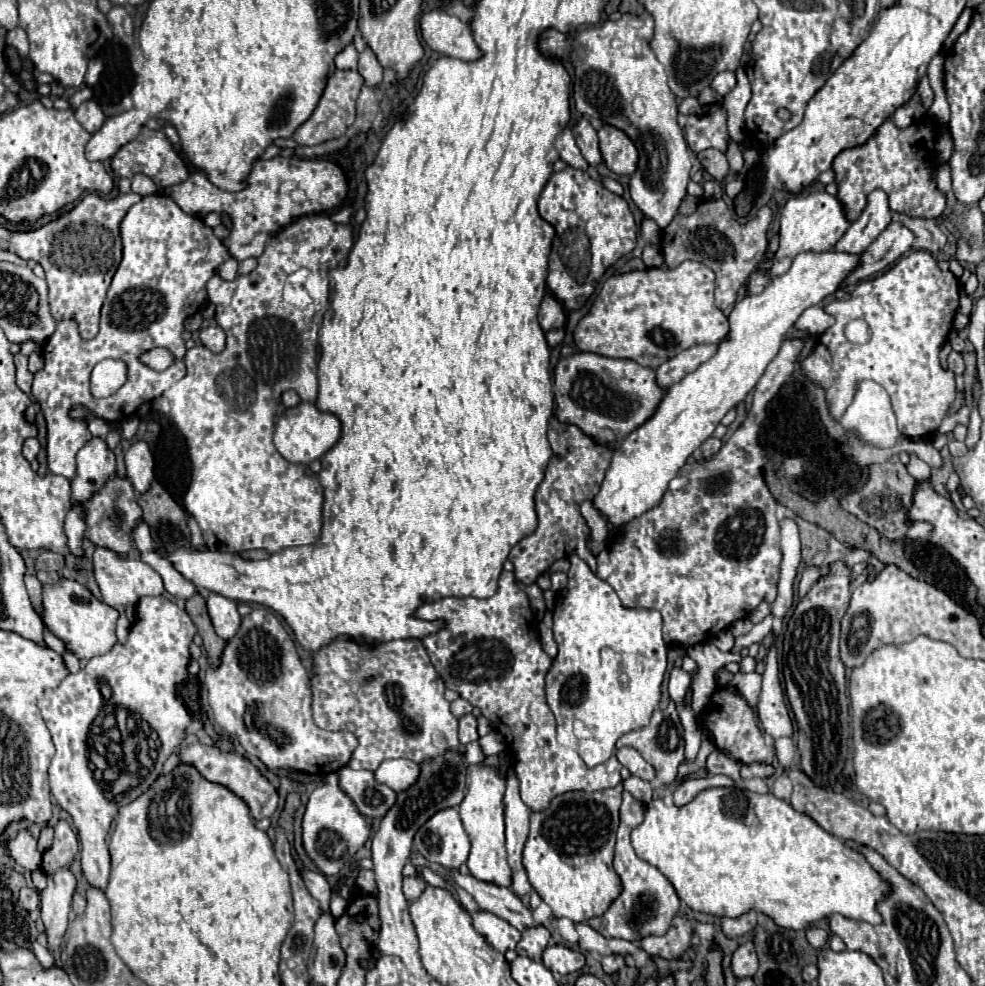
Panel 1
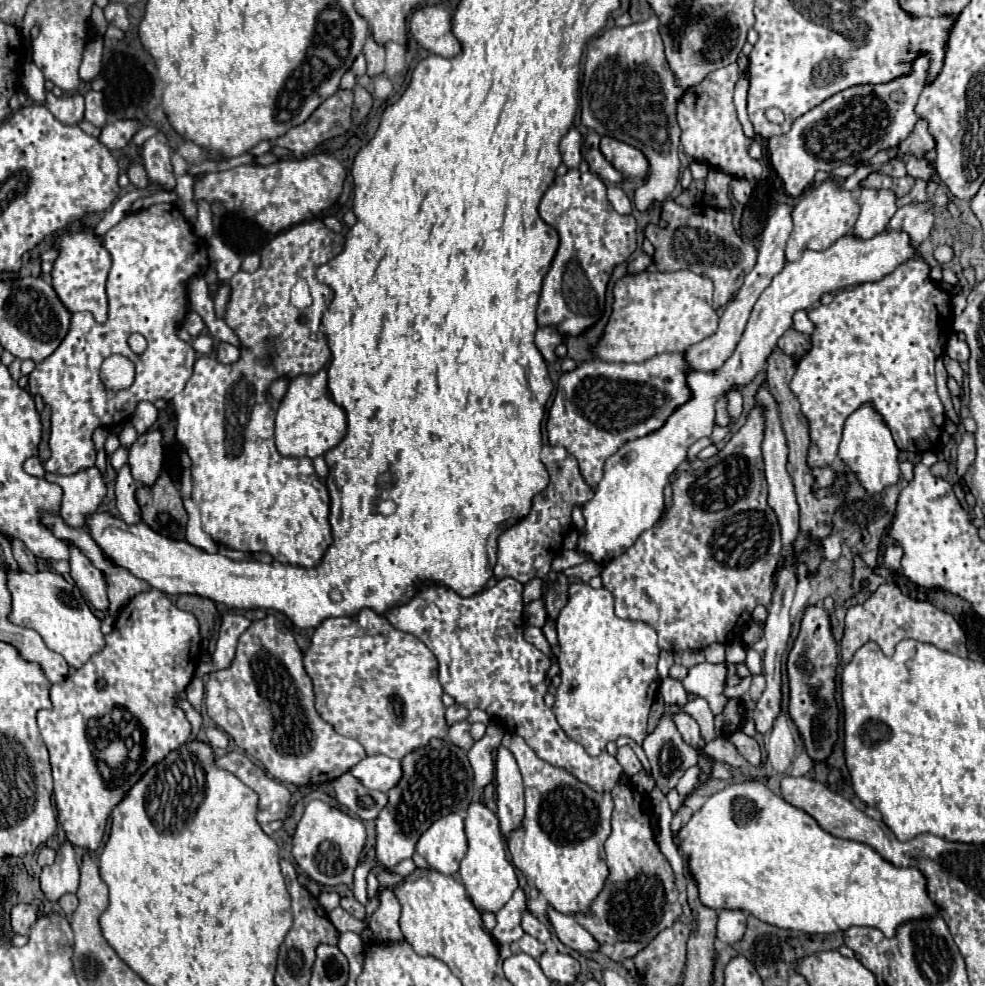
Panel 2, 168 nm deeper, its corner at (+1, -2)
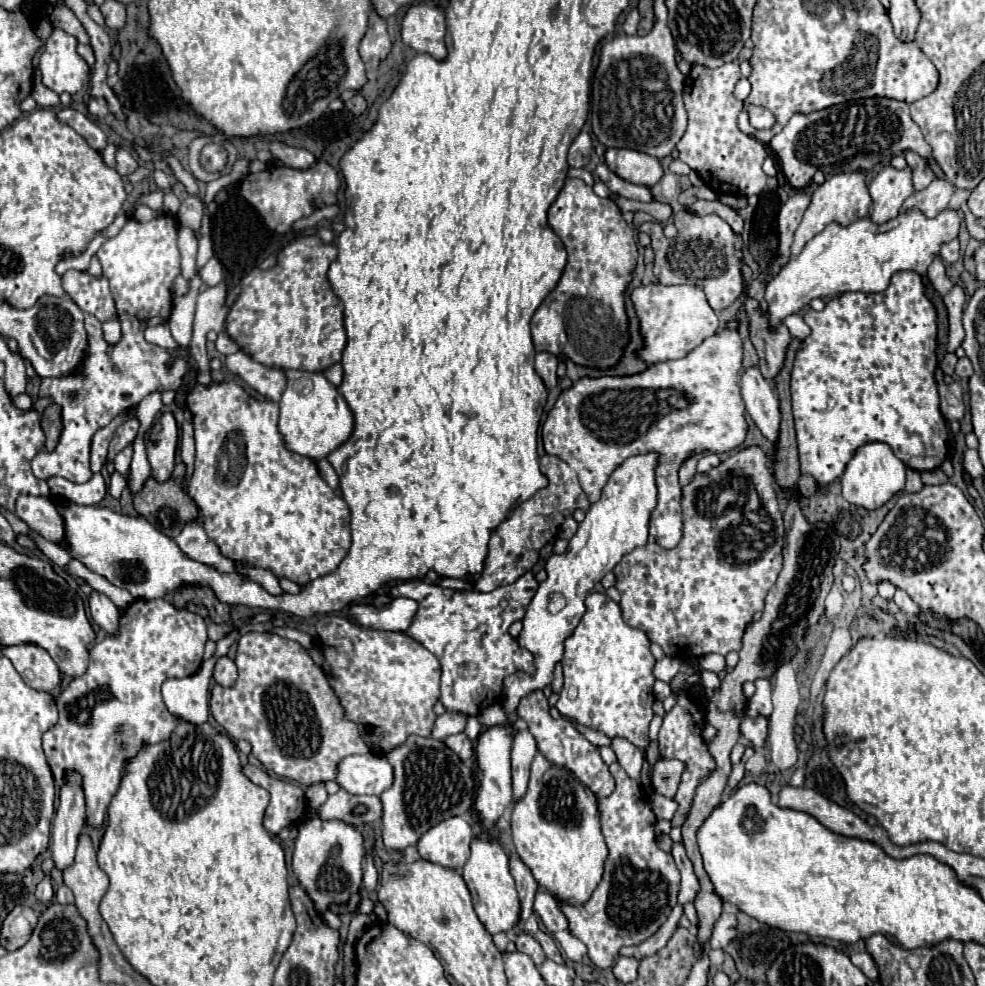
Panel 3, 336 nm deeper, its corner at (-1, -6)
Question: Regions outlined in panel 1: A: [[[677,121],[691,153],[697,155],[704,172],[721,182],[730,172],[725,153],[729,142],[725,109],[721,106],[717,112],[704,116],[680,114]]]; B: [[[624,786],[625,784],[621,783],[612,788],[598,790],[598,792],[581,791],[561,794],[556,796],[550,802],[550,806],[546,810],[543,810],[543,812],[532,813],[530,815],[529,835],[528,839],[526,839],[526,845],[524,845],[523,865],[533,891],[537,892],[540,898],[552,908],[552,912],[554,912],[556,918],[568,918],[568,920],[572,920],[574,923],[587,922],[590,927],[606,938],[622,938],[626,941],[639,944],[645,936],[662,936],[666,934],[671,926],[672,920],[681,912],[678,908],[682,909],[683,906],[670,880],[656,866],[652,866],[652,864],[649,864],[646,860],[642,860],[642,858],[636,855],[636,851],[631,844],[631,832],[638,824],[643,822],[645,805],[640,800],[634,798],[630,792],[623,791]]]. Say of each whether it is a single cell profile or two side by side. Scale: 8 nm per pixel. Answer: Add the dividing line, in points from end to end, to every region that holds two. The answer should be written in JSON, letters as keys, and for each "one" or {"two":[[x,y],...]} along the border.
{"A":{"two":[[724,152],[715,147],[707,147],[697,155]]},"B":{"two":[[623,791],[612,859],[612,866],[622,889],[600,915],[590,917],[586,921]]}}

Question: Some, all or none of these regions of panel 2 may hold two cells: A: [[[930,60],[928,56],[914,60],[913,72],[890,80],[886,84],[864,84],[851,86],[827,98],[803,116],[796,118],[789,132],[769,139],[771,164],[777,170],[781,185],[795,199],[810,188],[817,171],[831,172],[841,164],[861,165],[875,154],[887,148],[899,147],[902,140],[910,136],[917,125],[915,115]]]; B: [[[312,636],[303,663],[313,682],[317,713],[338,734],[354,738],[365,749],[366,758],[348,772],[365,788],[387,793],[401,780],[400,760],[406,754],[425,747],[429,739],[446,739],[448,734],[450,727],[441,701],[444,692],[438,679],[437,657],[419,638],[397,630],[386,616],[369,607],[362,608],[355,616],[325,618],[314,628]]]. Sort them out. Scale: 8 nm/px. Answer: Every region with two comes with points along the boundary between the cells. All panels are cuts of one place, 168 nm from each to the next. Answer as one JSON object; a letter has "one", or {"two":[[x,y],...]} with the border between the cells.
{"A":"one","B":{"two":[[366,755],[383,753],[399,761]]}}

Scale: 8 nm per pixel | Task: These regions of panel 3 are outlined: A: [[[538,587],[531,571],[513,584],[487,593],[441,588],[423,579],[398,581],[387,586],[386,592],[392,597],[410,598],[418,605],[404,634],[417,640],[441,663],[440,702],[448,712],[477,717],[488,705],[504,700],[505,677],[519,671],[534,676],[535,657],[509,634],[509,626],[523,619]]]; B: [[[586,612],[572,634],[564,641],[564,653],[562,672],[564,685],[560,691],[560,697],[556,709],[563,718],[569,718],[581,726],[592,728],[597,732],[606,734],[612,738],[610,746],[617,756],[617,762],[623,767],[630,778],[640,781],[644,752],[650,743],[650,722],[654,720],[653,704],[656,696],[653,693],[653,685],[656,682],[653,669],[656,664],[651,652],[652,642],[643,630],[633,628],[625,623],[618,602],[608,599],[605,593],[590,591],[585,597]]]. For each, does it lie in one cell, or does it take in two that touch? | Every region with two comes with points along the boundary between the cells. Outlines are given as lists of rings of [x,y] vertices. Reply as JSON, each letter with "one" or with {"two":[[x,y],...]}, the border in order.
{"A":"one","B":{"two":[[613,739],[617,736],[625,737],[643,752]]}}

